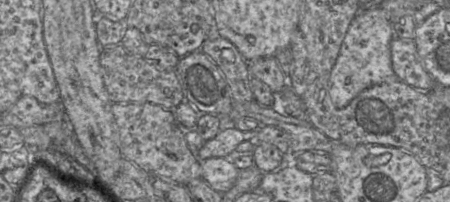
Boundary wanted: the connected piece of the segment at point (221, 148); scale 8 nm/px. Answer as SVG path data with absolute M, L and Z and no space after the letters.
M227 118L223 119L225 129L220 130L215 138L205 142L197 154L197 158L200 161L213 157L226 158L244 141L250 141L258 145L256 141L258 129L248 132L240 131L232 125L229 125L230 121Z

